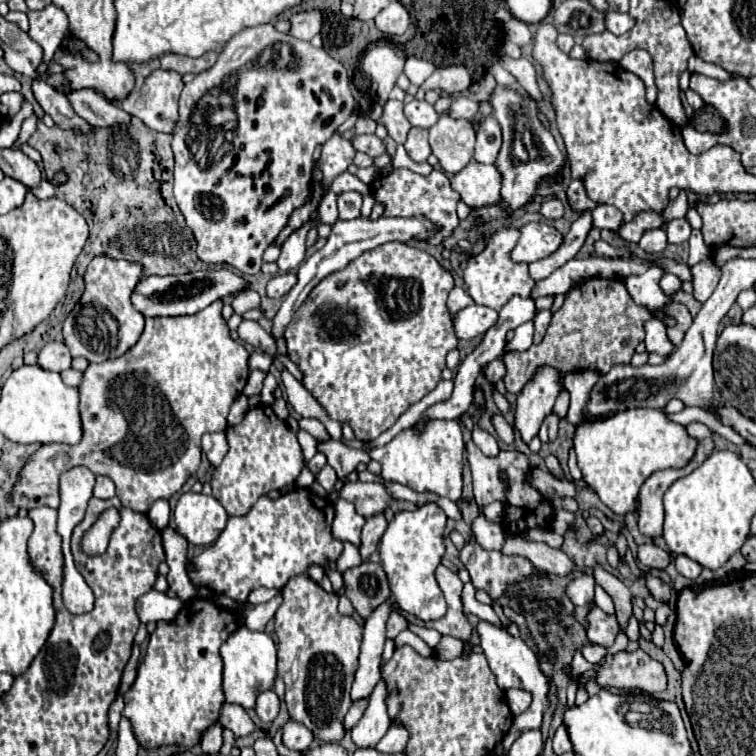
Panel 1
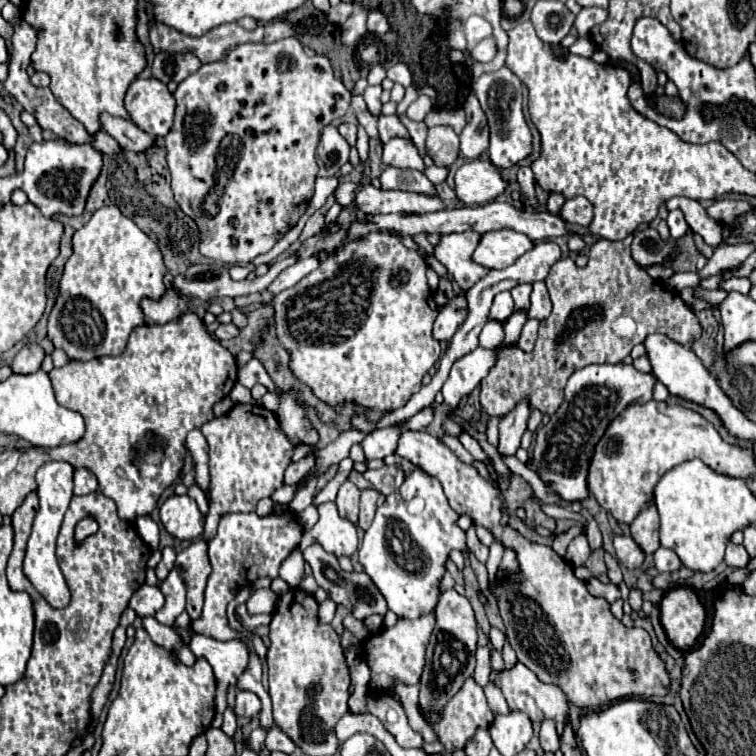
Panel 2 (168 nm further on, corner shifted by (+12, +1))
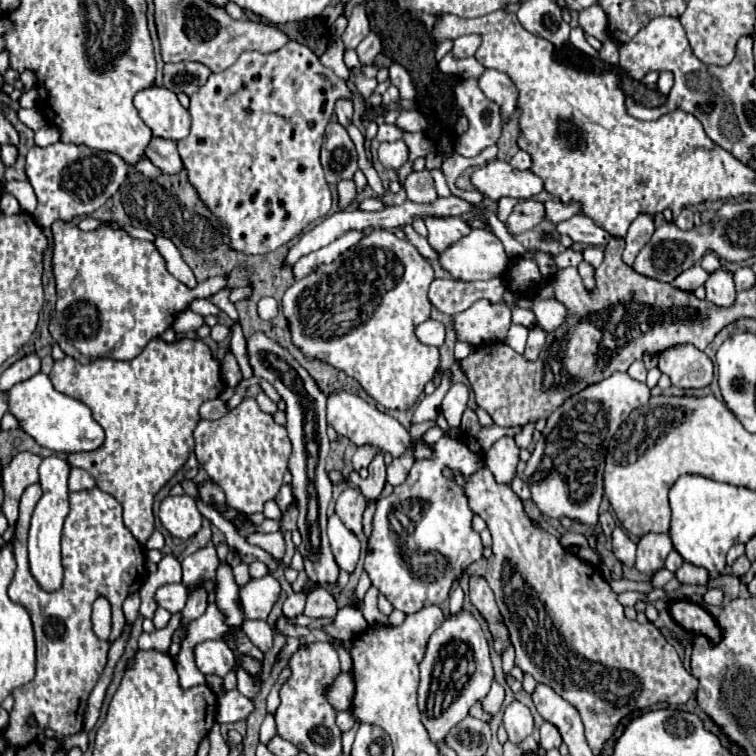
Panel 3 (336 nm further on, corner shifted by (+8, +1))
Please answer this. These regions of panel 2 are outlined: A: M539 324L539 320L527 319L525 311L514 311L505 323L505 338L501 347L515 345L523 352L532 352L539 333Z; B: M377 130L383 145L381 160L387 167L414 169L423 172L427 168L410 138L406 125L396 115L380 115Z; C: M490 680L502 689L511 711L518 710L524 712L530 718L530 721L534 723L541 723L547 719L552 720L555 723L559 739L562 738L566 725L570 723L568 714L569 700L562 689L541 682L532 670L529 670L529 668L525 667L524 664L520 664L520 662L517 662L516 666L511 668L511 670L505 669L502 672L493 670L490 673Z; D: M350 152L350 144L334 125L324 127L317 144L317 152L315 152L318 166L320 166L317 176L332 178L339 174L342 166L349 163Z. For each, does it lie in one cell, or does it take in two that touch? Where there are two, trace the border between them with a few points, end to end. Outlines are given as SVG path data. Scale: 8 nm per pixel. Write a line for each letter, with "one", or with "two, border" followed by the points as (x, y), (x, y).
A: two, border (527, 319), (520, 328), (515, 345)
B: two, border (411, 140), (392, 137), (382, 144)
C: one
D: one

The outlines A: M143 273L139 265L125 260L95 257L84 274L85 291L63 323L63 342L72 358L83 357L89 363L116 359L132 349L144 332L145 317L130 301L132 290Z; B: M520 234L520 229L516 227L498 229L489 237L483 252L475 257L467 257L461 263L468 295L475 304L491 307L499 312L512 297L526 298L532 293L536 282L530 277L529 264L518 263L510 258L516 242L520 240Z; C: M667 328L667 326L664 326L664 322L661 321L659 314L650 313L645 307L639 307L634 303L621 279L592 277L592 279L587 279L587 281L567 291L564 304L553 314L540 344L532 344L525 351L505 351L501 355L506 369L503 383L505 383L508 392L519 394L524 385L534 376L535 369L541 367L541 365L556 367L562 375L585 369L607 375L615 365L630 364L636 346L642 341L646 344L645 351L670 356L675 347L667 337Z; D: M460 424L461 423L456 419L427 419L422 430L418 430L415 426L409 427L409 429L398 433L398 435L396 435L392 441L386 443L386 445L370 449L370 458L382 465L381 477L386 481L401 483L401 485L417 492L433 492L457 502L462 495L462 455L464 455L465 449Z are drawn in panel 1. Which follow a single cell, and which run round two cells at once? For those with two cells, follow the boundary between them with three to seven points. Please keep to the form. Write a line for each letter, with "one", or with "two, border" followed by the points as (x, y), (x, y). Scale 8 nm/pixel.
A: one
B: one
C: two, border (659, 318), (650, 317), (642, 324), (644, 331), (643, 340)
D: one

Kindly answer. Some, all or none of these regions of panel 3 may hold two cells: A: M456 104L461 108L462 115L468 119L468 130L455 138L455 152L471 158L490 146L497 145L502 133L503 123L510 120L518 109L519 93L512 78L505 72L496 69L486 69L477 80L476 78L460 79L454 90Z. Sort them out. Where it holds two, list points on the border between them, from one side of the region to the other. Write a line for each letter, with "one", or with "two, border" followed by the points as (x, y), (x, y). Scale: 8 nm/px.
A: two, border (478, 80), (479, 89), (498, 107), (503, 122)

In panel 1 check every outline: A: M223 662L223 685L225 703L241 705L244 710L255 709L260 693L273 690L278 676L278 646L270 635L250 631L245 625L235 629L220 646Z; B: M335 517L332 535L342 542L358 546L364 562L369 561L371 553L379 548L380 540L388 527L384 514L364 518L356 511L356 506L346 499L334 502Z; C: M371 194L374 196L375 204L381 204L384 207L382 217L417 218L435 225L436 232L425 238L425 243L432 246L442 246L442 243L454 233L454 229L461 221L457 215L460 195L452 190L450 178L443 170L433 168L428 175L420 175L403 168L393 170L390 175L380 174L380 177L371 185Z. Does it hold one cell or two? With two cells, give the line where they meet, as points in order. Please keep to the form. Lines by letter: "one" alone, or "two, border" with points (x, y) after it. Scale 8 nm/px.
A: one
B: two, border (366, 518), (360, 529), (360, 542), (358, 546)
C: one

